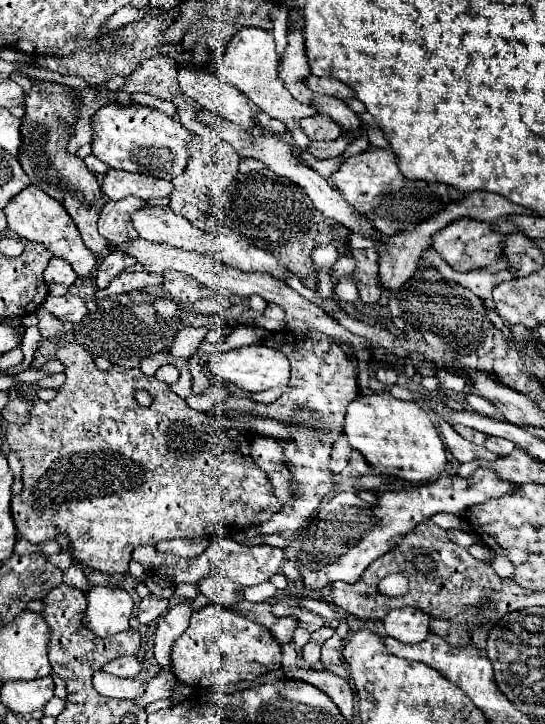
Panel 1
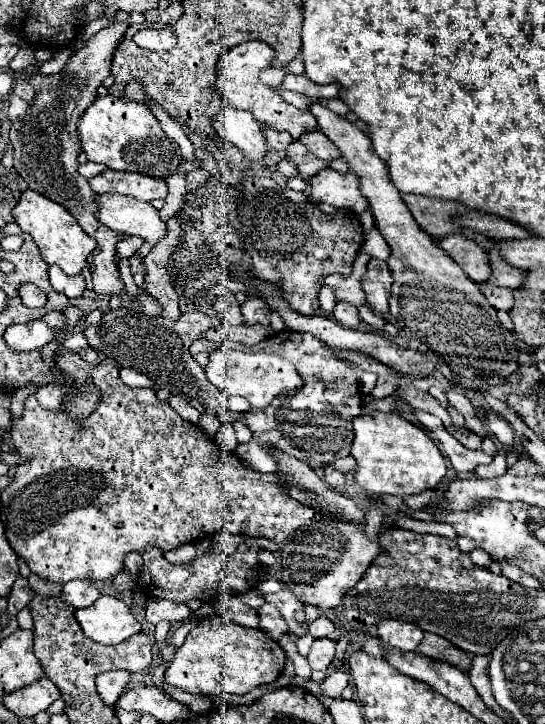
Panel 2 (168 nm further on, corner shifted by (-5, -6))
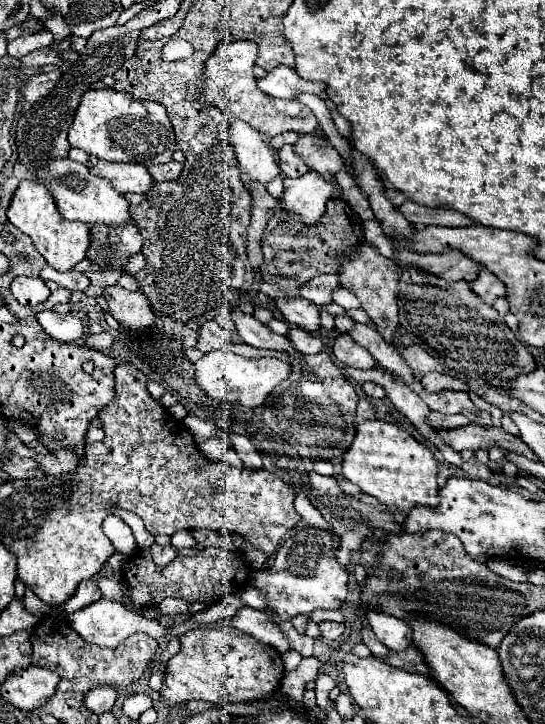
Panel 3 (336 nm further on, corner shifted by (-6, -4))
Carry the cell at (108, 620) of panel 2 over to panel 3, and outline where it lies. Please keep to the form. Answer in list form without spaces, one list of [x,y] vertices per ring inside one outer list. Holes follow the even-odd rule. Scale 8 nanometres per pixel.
[[[105,598],[93,602],[93,604],[89,604],[89,606],[81,608],[81,610],[77,610],[77,612],[73,612],[73,614],[69,614],[67,620],[71,622],[73,630],[75,630],[81,638],[85,638],[89,644],[109,646],[109,648],[115,648],[117,644],[121,644],[125,638],[129,638],[129,634],[145,632],[145,634],[149,634],[151,638],[159,638],[159,636],[163,636],[163,634],[167,632],[167,628],[161,626],[161,624],[157,624],[155,620],[149,620],[149,618],[145,618],[145,616],[141,616],[141,614],[135,614],[133,610],[125,608],[123,604],[111,602],[111,600],[105,600]]]

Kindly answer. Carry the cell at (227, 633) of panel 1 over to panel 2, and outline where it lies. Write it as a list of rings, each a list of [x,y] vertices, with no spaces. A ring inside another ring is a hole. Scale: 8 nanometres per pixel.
[[[210,616],[198,622],[186,636],[186,642],[176,650],[166,670],[166,682],[184,692],[202,696],[246,694],[262,684],[274,682],[282,674],[284,662],[284,650],[262,630],[230,624],[222,616]]]

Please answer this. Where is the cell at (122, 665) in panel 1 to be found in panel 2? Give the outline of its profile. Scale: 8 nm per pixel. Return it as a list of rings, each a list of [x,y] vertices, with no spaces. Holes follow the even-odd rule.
[[[104,672],[96,676],[96,692],[106,706],[114,706],[130,680],[128,672]]]

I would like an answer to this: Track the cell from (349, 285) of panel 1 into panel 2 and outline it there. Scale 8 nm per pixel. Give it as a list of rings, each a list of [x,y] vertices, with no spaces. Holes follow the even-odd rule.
[[[338,302],[338,306],[334,308],[334,320],[338,324],[342,324],[344,328],[356,328],[360,324],[360,316],[358,316],[358,310],[356,306],[352,304],[344,304],[344,302]]]

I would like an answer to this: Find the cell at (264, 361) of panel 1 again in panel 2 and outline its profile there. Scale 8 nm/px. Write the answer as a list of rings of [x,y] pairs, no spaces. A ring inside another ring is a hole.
[[[222,346],[210,352],[208,360],[210,362],[204,368],[208,382],[214,384],[218,390],[222,390],[226,396],[246,398],[252,408],[266,408],[272,402],[272,398],[278,396],[280,392],[292,392],[302,388],[302,378],[296,372],[296,366],[276,354],[240,352],[240,350]]]

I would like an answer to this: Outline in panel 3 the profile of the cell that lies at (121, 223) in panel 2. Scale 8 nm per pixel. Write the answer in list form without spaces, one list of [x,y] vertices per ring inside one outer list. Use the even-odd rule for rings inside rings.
[[[57,158],[51,160],[47,166],[43,166],[39,170],[41,176],[33,176],[33,172],[25,166],[25,164],[15,164],[13,166],[13,176],[19,180],[37,180],[43,182],[49,192],[53,194],[61,214],[67,220],[79,220],[85,222],[87,226],[93,224],[105,224],[105,226],[127,226],[127,224],[135,224],[133,216],[131,216],[131,204],[125,198],[125,194],[121,194],[119,190],[113,190],[113,186],[109,186],[109,182],[105,182],[105,178],[95,178],[89,174],[87,166],[79,164],[79,162],[71,162],[69,158]]]

